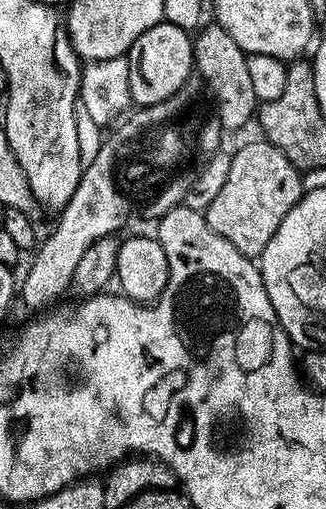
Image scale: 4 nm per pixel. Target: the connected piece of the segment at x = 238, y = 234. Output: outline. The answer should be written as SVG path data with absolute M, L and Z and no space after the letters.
M256 138L248 144L241 145L239 149L234 149L225 187L217 193L216 200L207 207L205 223L217 234L221 234L225 242L233 242L233 246L237 246L241 254L259 258L262 257L265 246L269 246L269 238L277 234L277 226L281 226L285 214L293 210L293 206L303 194L303 177L300 169L295 168L293 162L289 162L289 158L285 158L285 154L277 150L277 146L273 146L268 140Z

